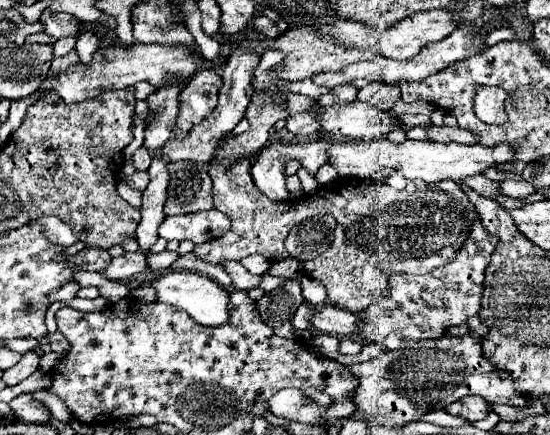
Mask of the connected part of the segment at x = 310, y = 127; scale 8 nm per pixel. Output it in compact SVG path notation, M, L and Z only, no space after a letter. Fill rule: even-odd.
M305 111L305 113L297 113L297 115L291 115L287 119L287 131L293 133L295 137L309 137L313 133L319 131L319 123L315 121L313 113L311 111Z

